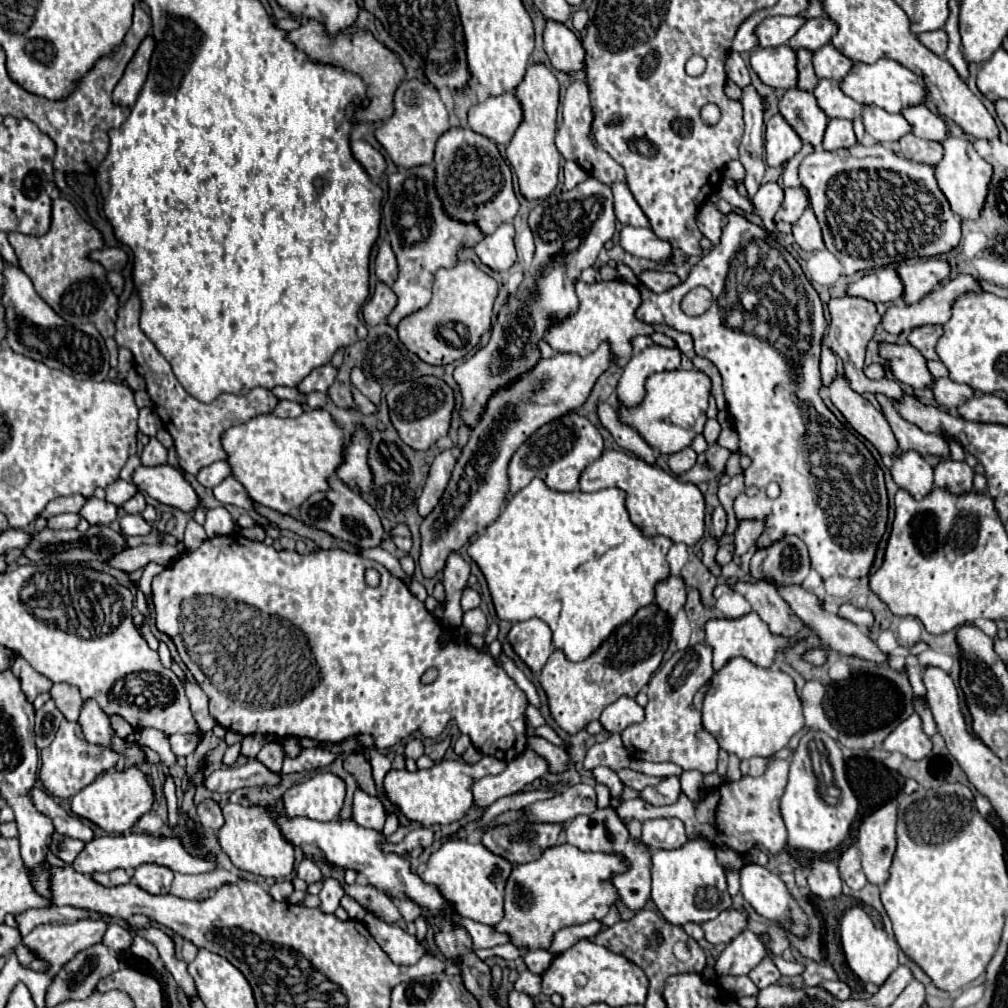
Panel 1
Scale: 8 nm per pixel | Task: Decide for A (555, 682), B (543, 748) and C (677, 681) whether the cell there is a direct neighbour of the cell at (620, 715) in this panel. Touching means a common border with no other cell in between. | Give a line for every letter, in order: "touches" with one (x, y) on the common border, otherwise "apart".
A: touches (613, 702)
B: apart
C: touches (636, 722)

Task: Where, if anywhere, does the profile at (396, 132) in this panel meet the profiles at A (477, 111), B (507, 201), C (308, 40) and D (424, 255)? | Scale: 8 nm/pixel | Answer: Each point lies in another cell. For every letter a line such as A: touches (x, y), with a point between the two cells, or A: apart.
A: apart
B: touches (437, 141)
C: touches (393, 103)
D: touches (415, 166)

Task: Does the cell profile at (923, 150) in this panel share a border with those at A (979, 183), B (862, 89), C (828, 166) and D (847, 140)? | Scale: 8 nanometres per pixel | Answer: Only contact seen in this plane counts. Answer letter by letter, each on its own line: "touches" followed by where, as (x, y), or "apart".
A: touches (940, 156)
B: apart
C: touches (913, 162)
D: apart

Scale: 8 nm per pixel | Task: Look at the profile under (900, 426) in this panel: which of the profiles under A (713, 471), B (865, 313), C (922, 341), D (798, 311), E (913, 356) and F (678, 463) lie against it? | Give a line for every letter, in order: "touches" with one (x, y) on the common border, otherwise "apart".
A: apart
B: touches (885, 395)
C: apart
D: apart
E: apart
F: apart

